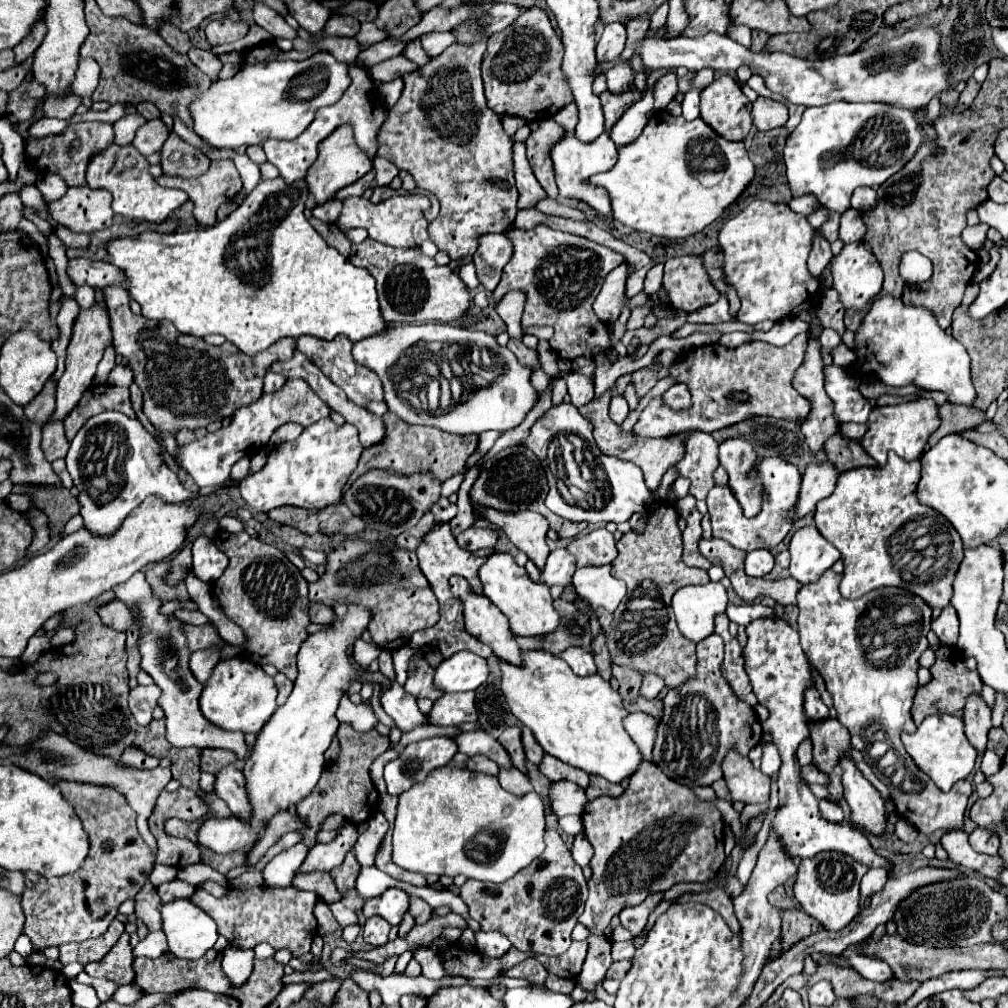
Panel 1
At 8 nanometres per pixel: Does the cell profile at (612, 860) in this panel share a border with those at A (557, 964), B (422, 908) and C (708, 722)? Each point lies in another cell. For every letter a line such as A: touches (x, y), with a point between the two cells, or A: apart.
A: touches (584, 959)
B: apart
C: touches (669, 776)

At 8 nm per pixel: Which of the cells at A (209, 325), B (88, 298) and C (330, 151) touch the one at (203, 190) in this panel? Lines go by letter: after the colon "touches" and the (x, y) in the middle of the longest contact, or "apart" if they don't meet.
A: touches (202, 228)
B: apart
C: apart

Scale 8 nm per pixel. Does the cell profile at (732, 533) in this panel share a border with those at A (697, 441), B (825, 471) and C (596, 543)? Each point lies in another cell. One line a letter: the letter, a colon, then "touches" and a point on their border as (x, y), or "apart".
A: touches (709, 491)
B: touches (798, 497)
C: apart

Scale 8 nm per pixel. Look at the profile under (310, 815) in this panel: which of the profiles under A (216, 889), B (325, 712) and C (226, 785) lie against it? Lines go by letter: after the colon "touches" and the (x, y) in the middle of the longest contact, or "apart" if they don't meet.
A: apart
B: touches (314, 787)
C: apart

